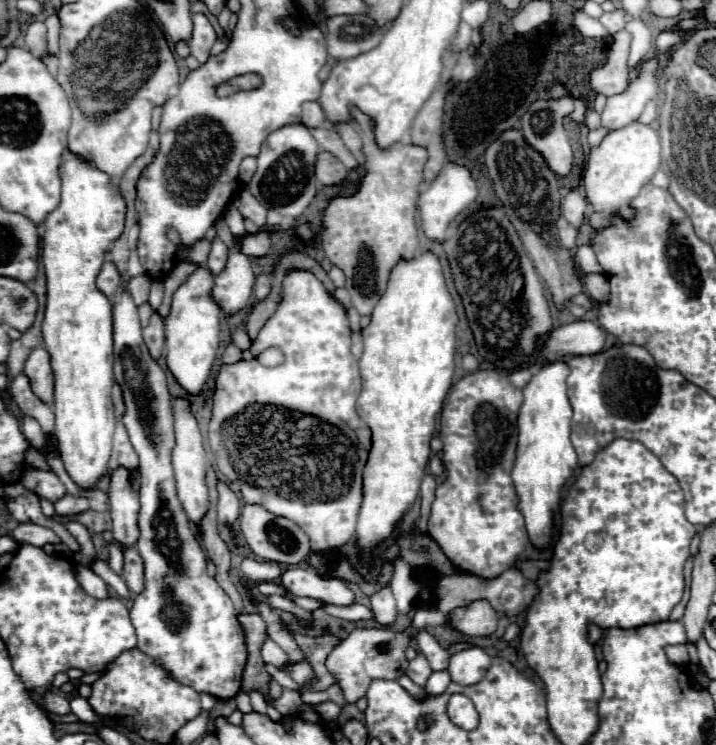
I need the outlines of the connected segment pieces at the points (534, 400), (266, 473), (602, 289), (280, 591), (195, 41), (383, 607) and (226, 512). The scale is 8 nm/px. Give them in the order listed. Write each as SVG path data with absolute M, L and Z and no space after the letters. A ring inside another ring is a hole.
M554 361L536 371L524 387L524 403L518 415L518 447L512 481L518 497L518 511L526 521L528 539L536 549L548 549L554 533L554 513L560 505L562 487L578 467L576 451L570 443L572 407L566 395L566 377L570 375L564 361Z
M290 271L286 275L284 283L282 283L282 289L284 289L282 303L278 305L276 313L268 319L268 323L262 327L258 339L250 347L250 353L252 355L260 355L268 347L280 347L280 349L284 349L286 361L282 365L278 365L278 367L264 367L258 361L238 361L238 363L232 363L232 365L224 363L220 367L218 377L216 377L216 389L214 389L214 395L212 395L212 419L210 419L210 425L208 425L208 443L210 443L210 449L212 449L212 455L214 455L218 471L230 483L234 483L234 481L240 483L240 493L242 493L244 503L256 503L256 505L262 505L264 509L272 511L274 515L292 519L310 537L312 551L328 551L328 549L342 547L344 543L348 543L354 537L356 519L358 519L358 511L360 511L360 503L362 503L362 469L364 469L366 459L368 459L368 435L360 427L354 427L350 423L350 421L360 421L360 417L356 415L354 403L356 403L356 399L360 395L362 381L360 381L360 373L358 373L358 361L350 353L350 335L352 335L352 331L350 331L344 307L308 271ZM256 403L258 405L284 407L290 413L272 413L272 409L266 409L266 411L260 413L260 409L254 409Z
M584 275L582 283L584 283L584 293L588 293L590 299L594 299L600 305L608 301L610 287L608 287L608 279L604 275Z
M260 583L256 589L258 589L258 593L264 595L264 597L268 597L268 595L286 595L284 587L278 585L278 583Z
M202 13L192 15L192 21L194 21L194 29L192 29L192 37L190 37L190 41L188 41L190 53L192 53L200 63L206 63L206 59L210 57L210 47L212 47L214 41L216 41L216 31L212 29L210 21L208 21Z
M386 585L384 589L380 589L378 593L374 593L370 597L370 607L372 607L376 623L380 623L384 627L394 625L398 611L396 611L396 601L394 601L394 595L390 591L390 585Z
M218 483L218 521L226 527L232 527L234 521L240 517L240 501L238 497L228 489L228 485Z

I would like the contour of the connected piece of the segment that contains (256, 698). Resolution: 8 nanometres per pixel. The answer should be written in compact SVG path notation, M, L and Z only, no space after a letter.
M252 691L252 693L250 693L250 703L252 703L252 711L256 711L256 713L260 713L260 715L266 715L268 705L266 705L264 697L262 697L258 691Z

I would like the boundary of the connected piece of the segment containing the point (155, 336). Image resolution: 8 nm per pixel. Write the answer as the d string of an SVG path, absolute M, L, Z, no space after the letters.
M156 313L152 315L148 327L144 327L142 335L144 335L144 343L146 343L152 359L158 359L164 349L164 323Z

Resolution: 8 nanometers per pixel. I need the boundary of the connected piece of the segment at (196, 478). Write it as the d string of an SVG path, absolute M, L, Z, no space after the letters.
M176 399L174 401L174 421L176 421L176 447L172 451L172 465L174 465L174 475L176 475L176 487L178 487L178 499L192 523L200 527L202 517L208 511L210 497L208 497L208 487L206 487L206 471L208 471L208 459L206 451L202 447L202 435L198 429L198 423L194 415L190 413L190 403L186 399Z

